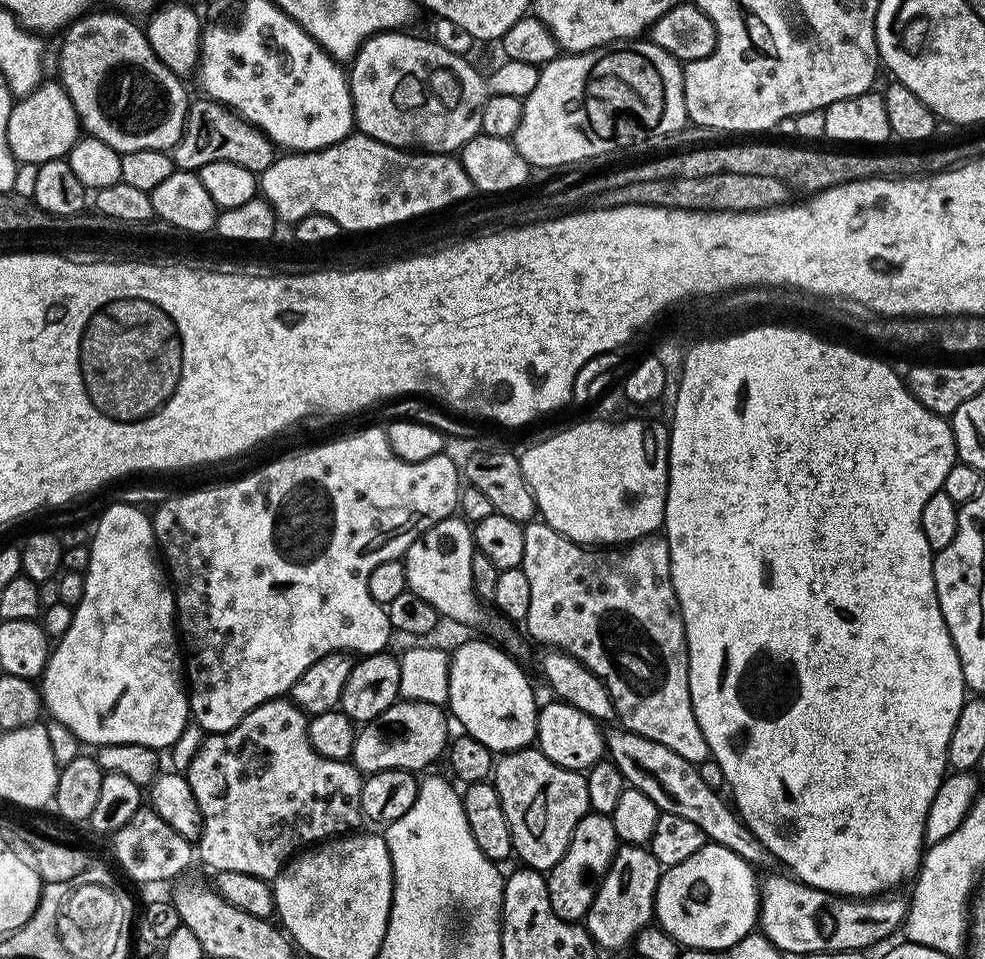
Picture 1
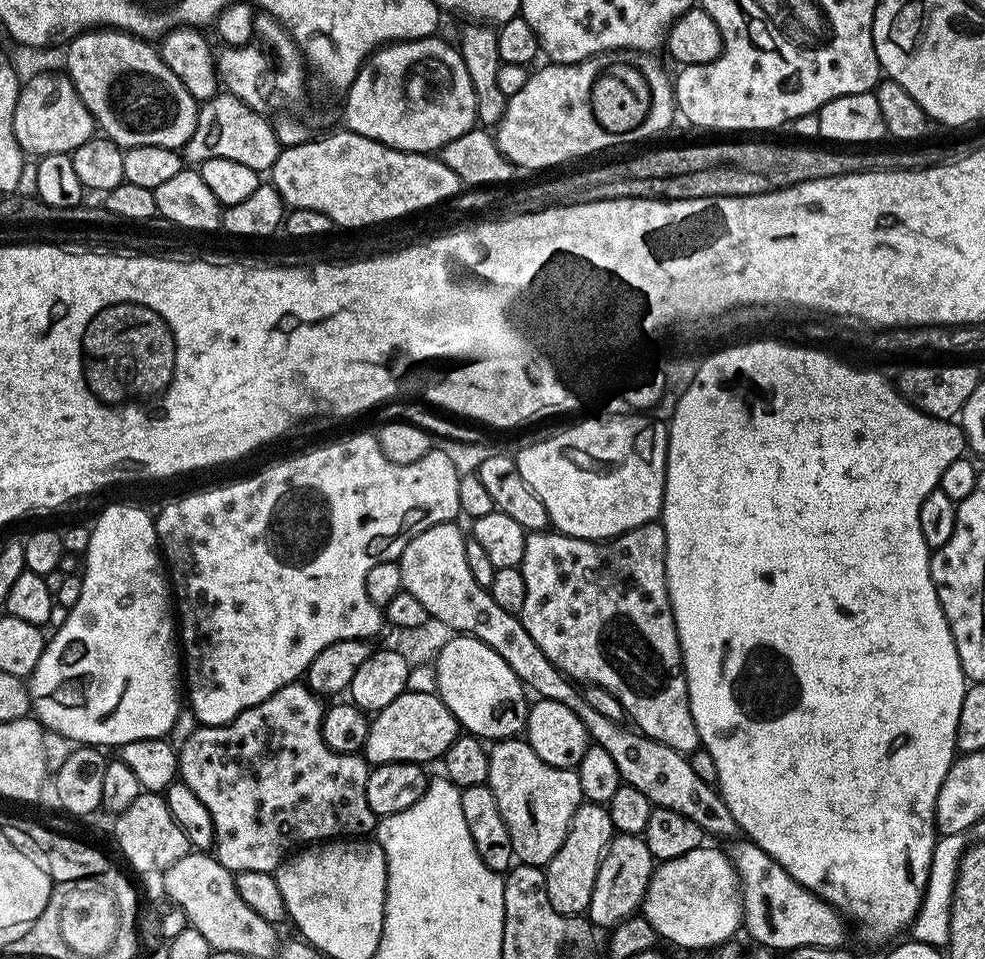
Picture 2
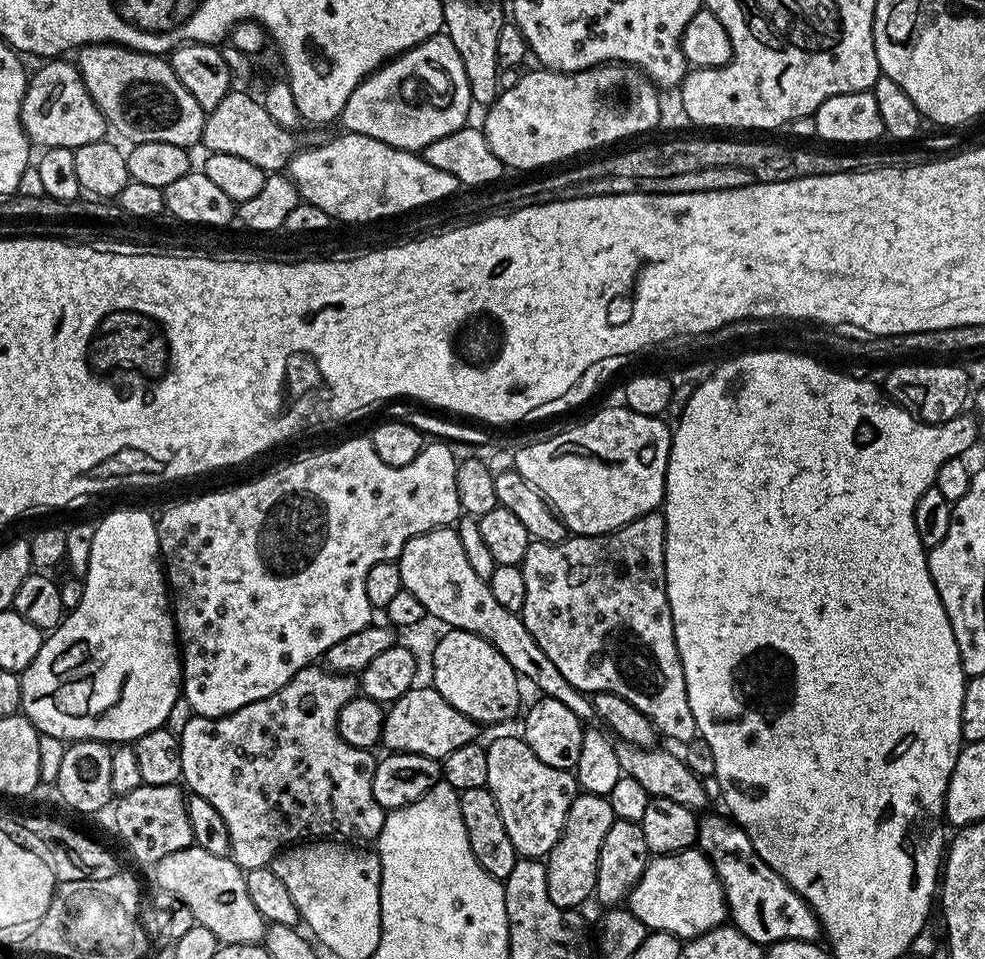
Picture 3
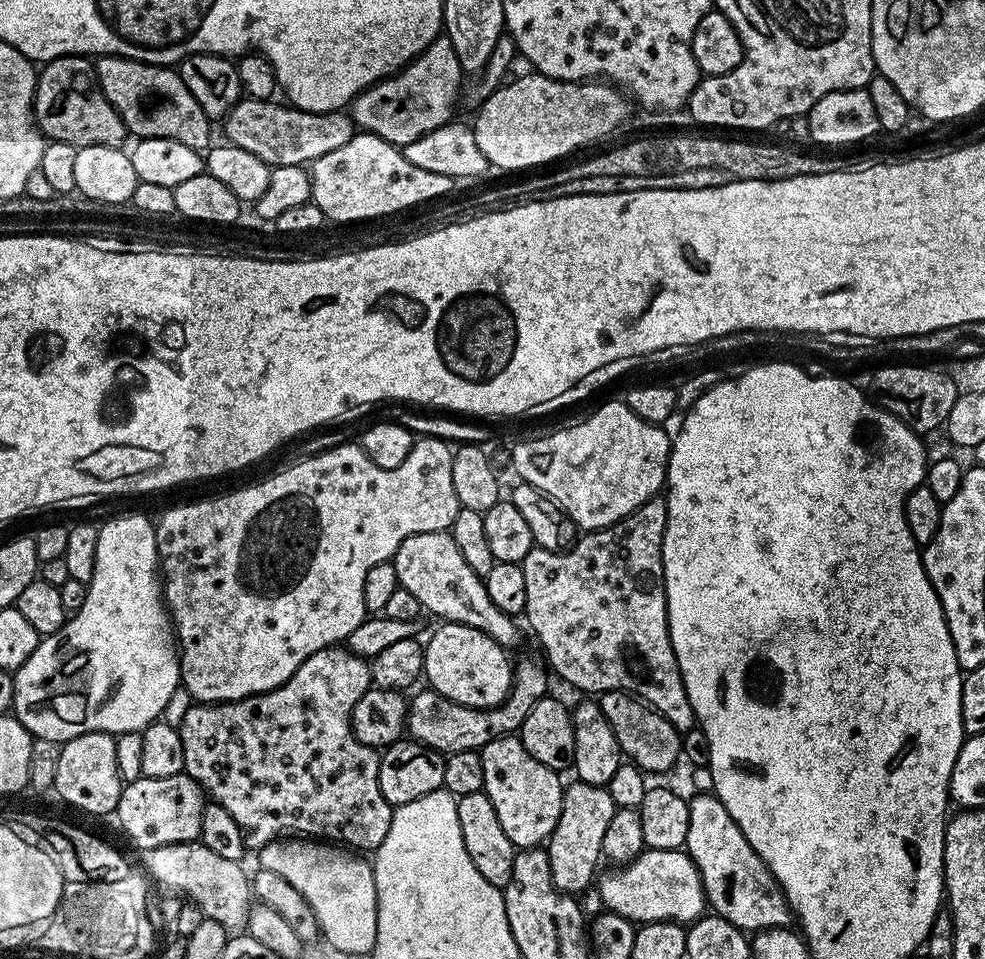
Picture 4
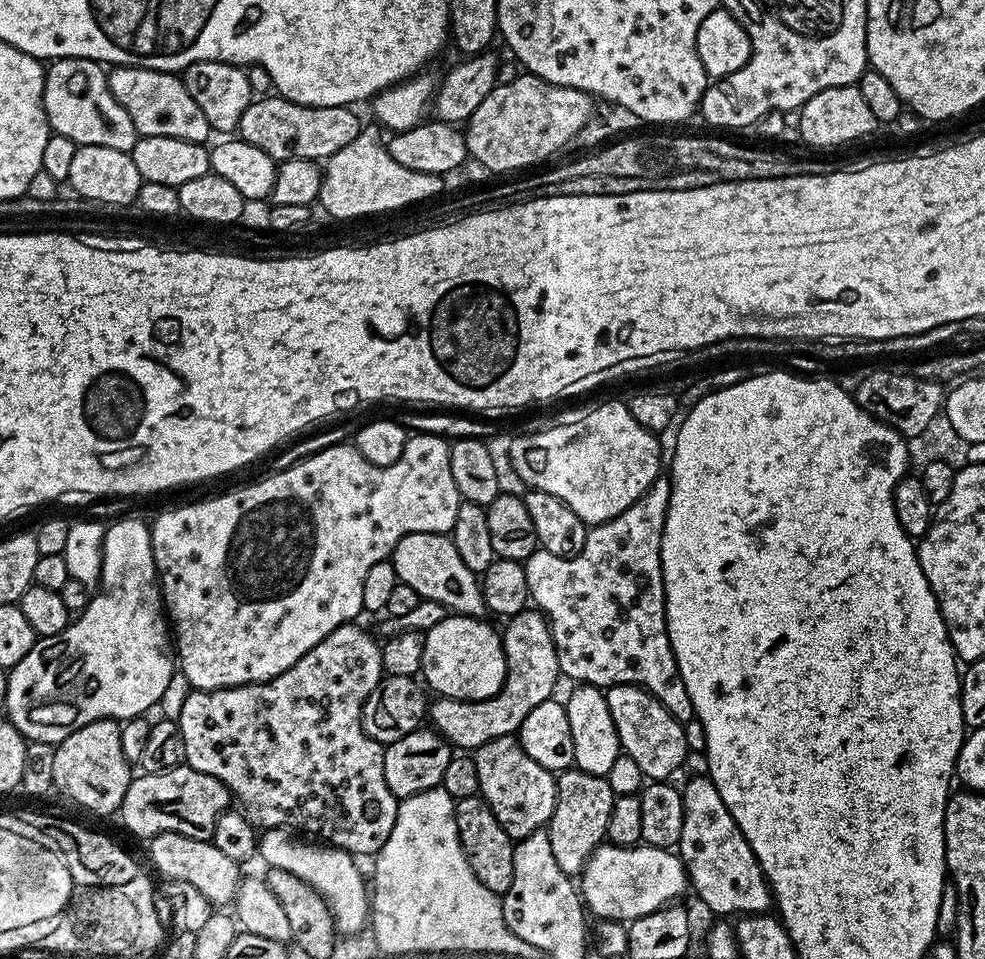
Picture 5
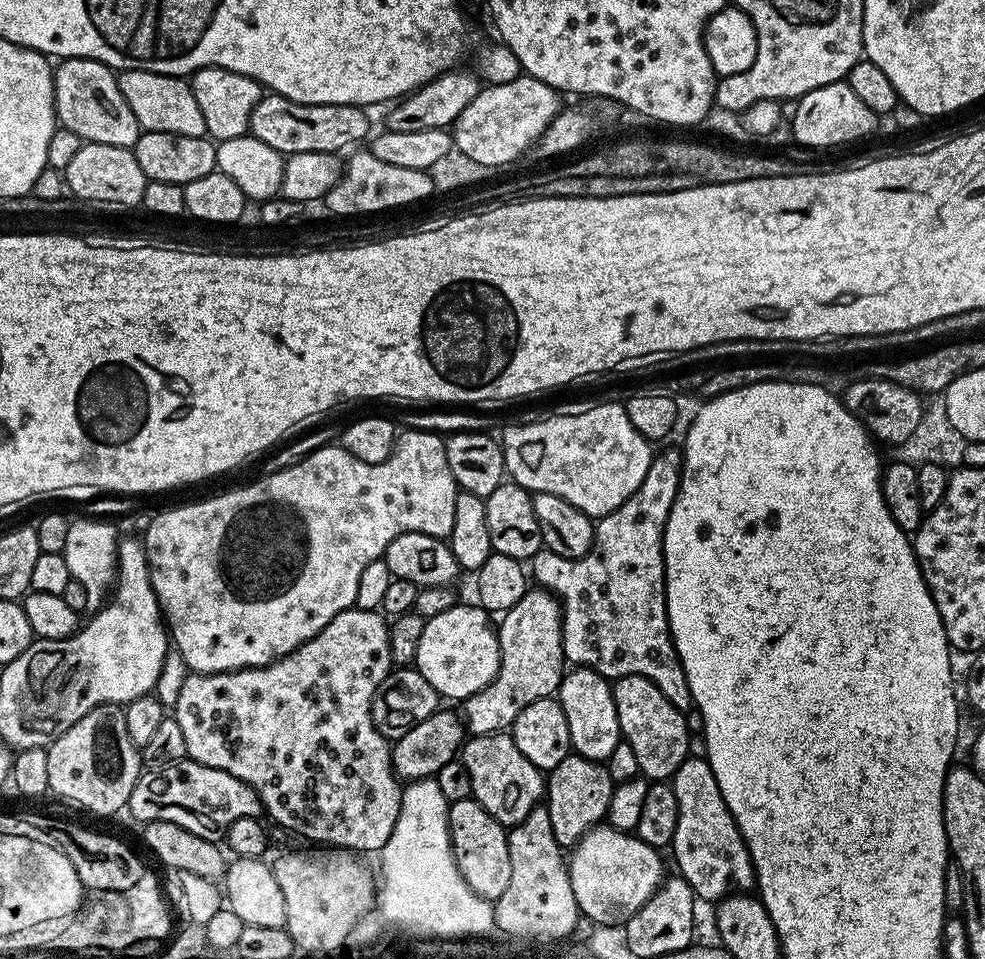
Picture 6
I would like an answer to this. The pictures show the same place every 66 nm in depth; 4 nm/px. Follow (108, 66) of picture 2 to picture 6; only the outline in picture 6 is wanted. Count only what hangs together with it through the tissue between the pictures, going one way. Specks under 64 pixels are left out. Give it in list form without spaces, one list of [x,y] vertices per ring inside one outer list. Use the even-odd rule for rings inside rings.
[[[123,69],[119,73],[122,98],[134,110],[141,129],[146,132],[162,134],[182,134],[183,136],[203,136],[206,133],[206,122],[202,118],[202,109],[192,93],[191,83],[178,76],[167,76],[150,70]]]

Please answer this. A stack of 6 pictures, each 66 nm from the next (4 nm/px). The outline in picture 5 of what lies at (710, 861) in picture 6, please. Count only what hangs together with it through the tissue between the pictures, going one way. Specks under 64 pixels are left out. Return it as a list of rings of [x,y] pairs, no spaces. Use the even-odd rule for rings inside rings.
[[[696,774],[691,777],[692,781],[688,785],[683,785],[682,795],[684,798],[684,817],[682,818],[682,838],[678,845],[678,855],[684,864],[684,870],[688,874],[688,883],[691,891],[696,891],[696,896],[709,908],[712,912],[717,912],[716,916],[720,918],[739,918],[741,916],[759,916],[767,913],[773,907],[772,887],[768,885],[768,880],[764,876],[762,866],[758,862],[758,858],[754,854],[754,850],[746,842],[746,838],[742,834],[742,830],[734,822],[734,818],[730,814],[730,810],[726,810],[726,802],[722,802],[722,794],[718,794],[718,786],[714,786],[711,776],[707,774]]]

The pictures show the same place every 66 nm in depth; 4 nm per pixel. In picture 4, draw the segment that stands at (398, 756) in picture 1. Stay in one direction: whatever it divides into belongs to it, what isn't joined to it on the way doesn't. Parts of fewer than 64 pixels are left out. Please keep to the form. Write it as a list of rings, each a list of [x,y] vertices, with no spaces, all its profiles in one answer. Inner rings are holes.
[[[537,660],[515,661],[512,669],[512,689],[508,691],[508,697],[493,708],[462,706],[442,694],[423,690],[424,692],[418,693],[416,697],[411,697],[408,705],[407,735],[419,744],[447,754],[462,750],[479,752],[487,744],[494,742],[494,738],[519,733],[522,722],[526,722],[526,714],[530,714],[530,710],[534,710],[536,703],[545,699],[547,693],[544,691],[548,688],[549,673],[545,665]]]

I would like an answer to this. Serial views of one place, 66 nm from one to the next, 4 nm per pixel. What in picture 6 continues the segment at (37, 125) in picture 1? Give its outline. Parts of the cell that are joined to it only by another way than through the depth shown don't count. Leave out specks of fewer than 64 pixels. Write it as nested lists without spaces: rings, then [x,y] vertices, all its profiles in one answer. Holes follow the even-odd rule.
[[[81,56],[61,59],[54,68],[54,102],[59,127],[74,130],[80,141],[135,149],[142,129],[122,98],[117,73],[108,65]]]

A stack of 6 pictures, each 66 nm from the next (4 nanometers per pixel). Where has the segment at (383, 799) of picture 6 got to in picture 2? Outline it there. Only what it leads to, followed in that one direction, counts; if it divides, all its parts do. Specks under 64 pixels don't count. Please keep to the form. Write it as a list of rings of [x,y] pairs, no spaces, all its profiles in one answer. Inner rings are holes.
[[[307,683],[287,684],[228,724],[197,726],[178,749],[179,779],[190,786],[190,790],[202,798],[206,810],[210,810],[216,831],[214,855],[229,872],[275,873],[297,846],[333,838],[360,838],[375,829],[378,818],[370,810],[370,802],[366,802],[370,765],[363,755],[336,752],[326,746],[320,729],[325,711],[325,701],[311,692]]]

